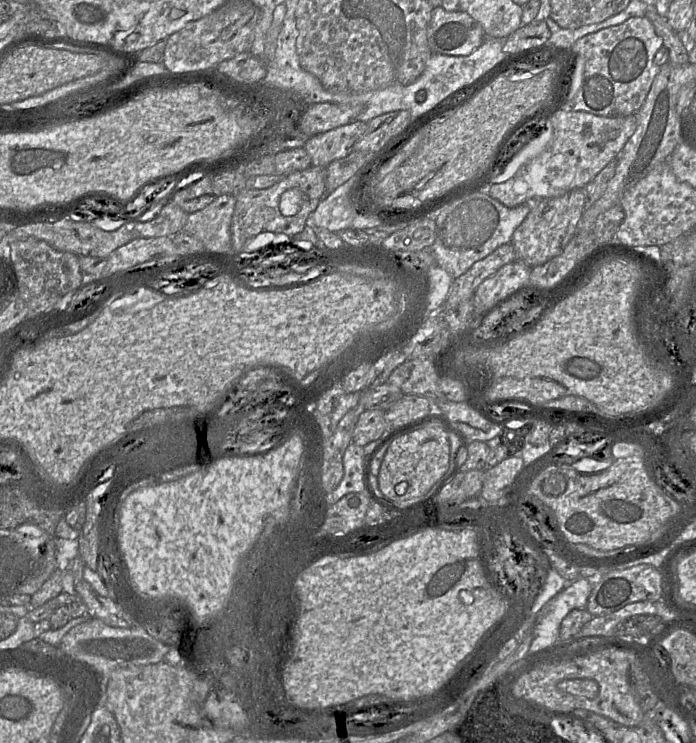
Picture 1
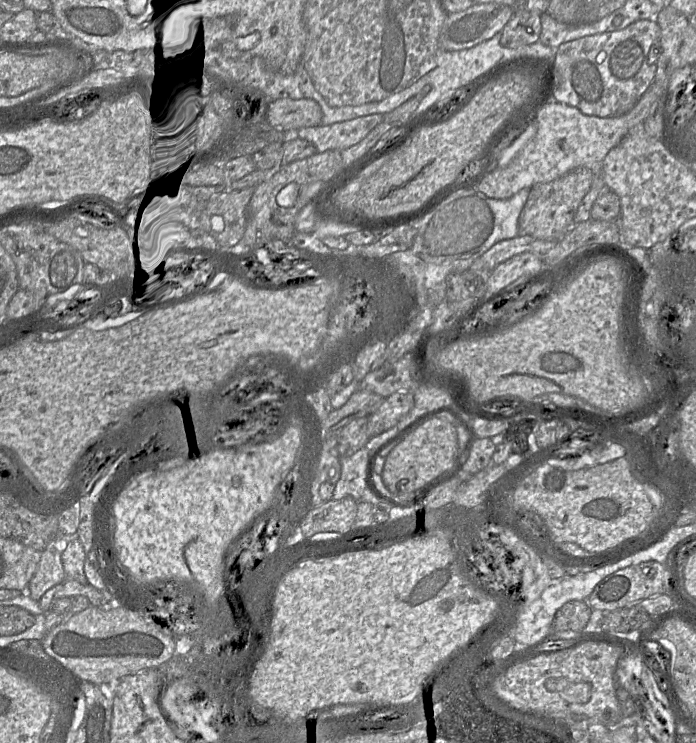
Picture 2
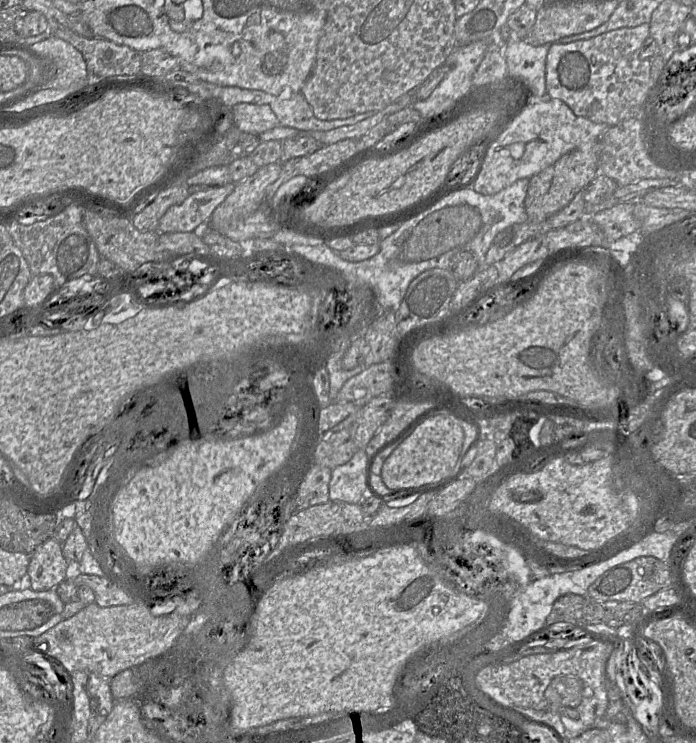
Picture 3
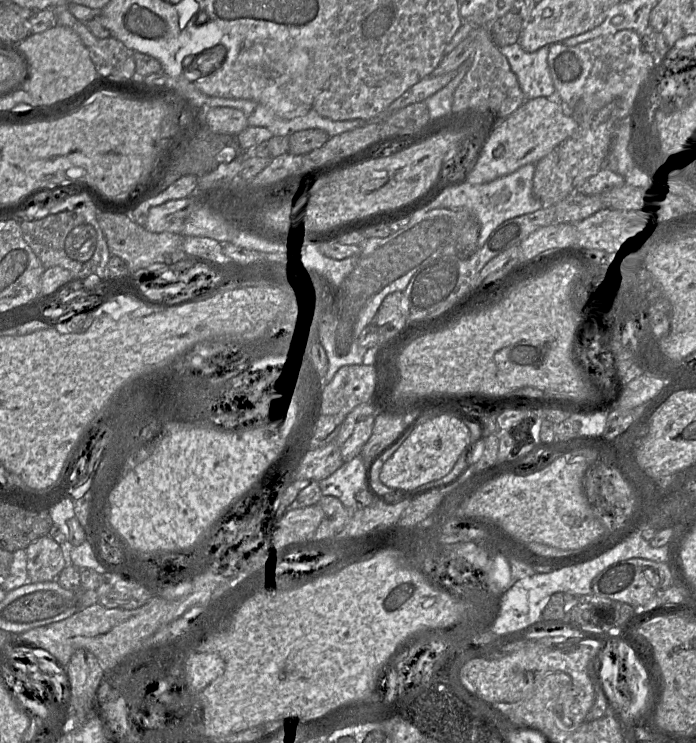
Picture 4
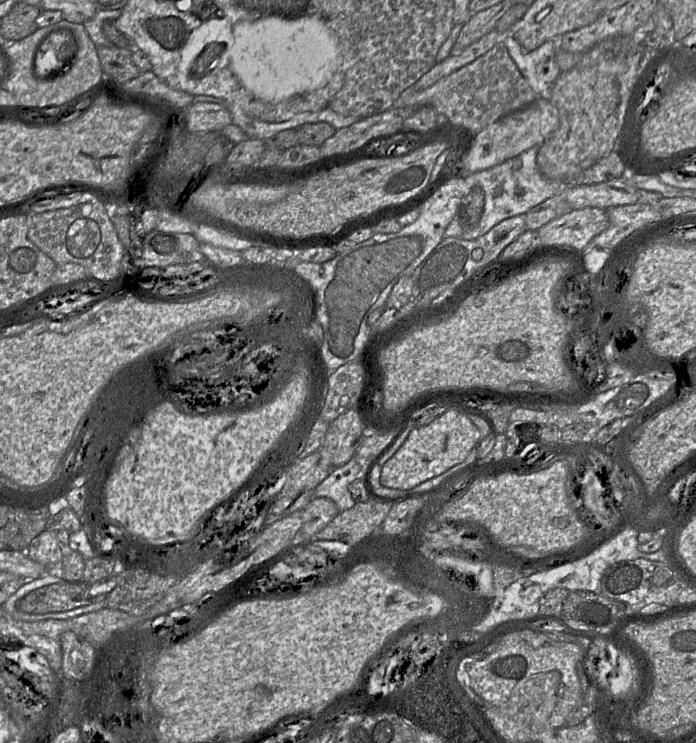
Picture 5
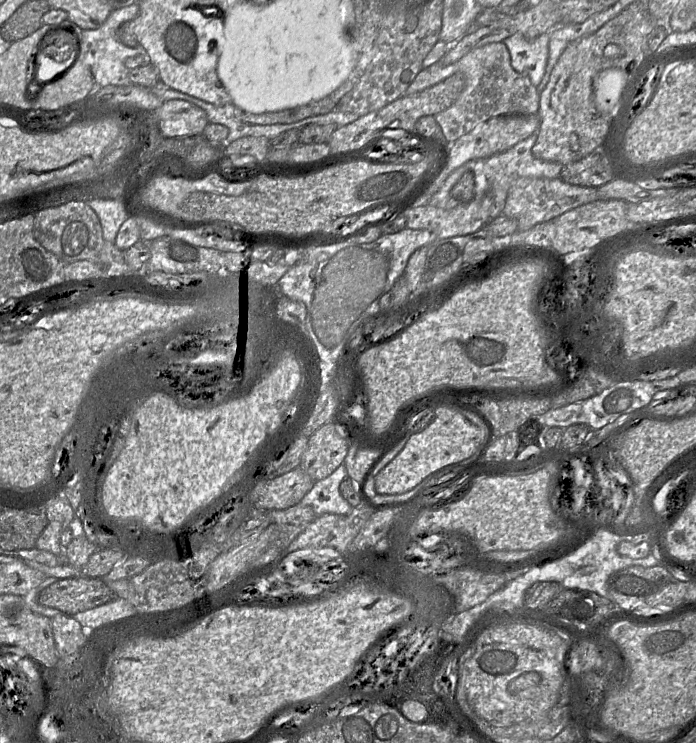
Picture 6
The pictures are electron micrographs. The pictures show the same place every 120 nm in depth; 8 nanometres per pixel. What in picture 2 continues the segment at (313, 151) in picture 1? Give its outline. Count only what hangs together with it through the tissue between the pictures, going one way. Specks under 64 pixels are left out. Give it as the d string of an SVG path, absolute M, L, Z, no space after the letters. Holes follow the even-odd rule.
M371 114L326 126L285 131L284 142L289 139L303 139L312 143L318 153L327 150L345 150L360 142L383 119L382 114Z

